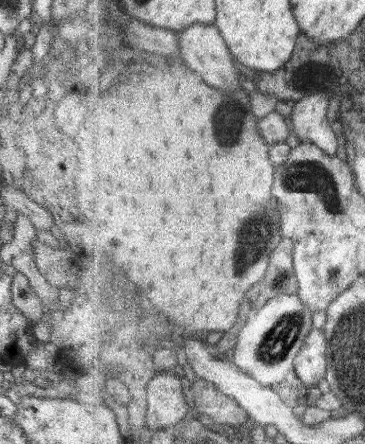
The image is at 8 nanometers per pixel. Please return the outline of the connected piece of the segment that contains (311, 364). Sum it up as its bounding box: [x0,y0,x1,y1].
[297,328,329,385]

